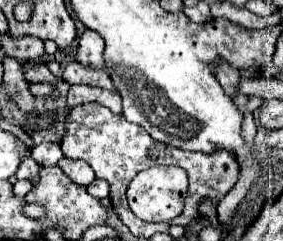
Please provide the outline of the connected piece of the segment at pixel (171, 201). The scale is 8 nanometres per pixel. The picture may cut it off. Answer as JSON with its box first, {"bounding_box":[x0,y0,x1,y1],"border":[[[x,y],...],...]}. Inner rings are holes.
{"bounding_box":[128,165,188,221],"border":[[[154,165],[140,171],[128,187],[128,203],[136,217],[144,221],[170,221],[182,211],[188,189],[188,175],[176,165]]]}

